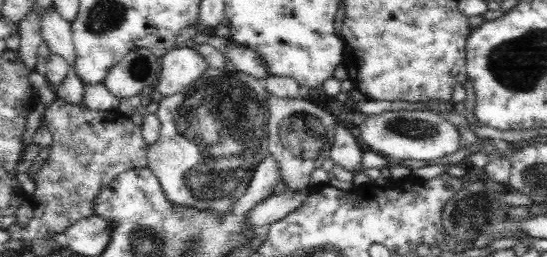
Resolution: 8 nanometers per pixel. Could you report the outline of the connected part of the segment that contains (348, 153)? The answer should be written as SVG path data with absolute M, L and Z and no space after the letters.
M337 126L334 133L334 140L330 149L330 158L334 165L340 165L347 171L360 172L362 168L361 158L363 152L359 145L353 140L349 128L346 126Z

